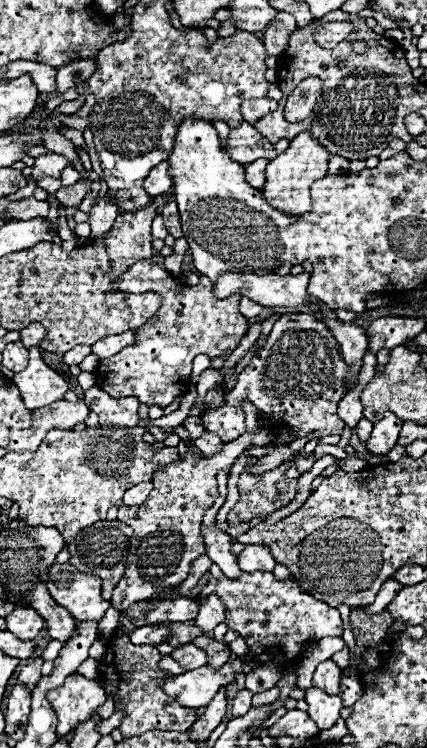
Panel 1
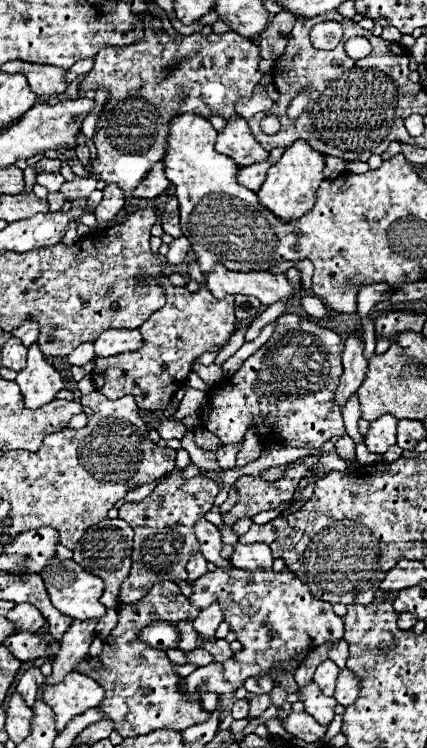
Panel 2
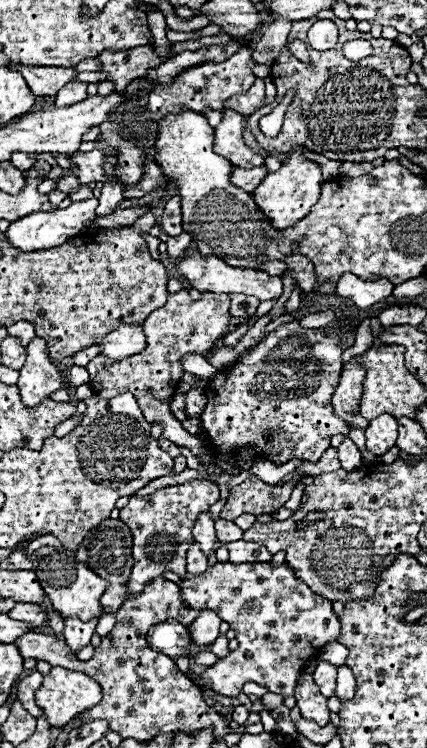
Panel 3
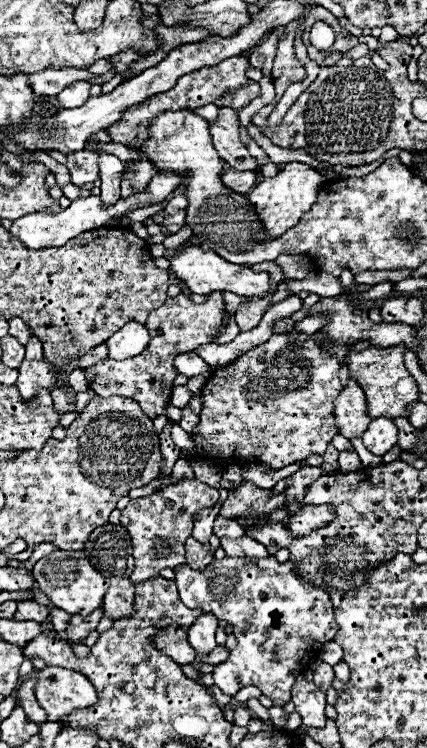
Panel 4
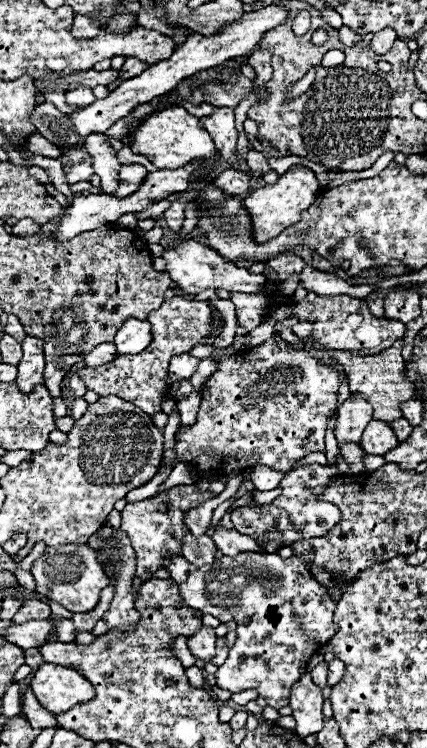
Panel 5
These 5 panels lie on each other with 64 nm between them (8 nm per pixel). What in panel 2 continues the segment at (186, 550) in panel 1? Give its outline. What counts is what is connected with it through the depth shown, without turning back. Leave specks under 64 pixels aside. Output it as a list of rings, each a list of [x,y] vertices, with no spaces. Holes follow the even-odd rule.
[[[242,442],[240,444],[228,444],[228,446],[222,446],[220,450],[215,453],[215,461],[218,466],[224,470],[232,469],[236,466],[236,456],[242,448]],[[174,468],[160,478],[154,492],[142,502],[126,502],[124,506],[120,506],[118,518],[132,526],[134,546],[132,568],[128,578],[120,586],[118,604],[134,604],[136,600],[144,598],[156,582],[186,580],[186,562],[200,552],[200,542],[194,534],[194,526],[214,506],[218,492],[220,490],[216,480],[206,478],[204,474],[186,480],[184,470]]]

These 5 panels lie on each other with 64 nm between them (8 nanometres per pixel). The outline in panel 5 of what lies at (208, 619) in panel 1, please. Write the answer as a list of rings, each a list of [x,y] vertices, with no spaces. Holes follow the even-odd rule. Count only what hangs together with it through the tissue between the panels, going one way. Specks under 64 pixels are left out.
[[[202,626],[196,634],[188,638],[188,648],[192,650],[192,654],[206,662],[212,658],[214,644],[216,644],[216,634],[214,634],[214,628],[210,626]]]

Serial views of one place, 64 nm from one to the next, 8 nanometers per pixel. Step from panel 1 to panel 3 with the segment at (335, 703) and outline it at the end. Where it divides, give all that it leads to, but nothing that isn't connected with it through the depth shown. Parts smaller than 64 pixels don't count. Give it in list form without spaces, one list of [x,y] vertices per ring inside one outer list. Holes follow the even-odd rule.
[[[306,674],[304,678],[298,680],[294,698],[296,698],[296,704],[302,712],[302,716],[308,716],[308,720],[316,720],[316,724],[328,724],[330,722],[328,698],[320,694],[320,690],[314,684],[310,674]]]

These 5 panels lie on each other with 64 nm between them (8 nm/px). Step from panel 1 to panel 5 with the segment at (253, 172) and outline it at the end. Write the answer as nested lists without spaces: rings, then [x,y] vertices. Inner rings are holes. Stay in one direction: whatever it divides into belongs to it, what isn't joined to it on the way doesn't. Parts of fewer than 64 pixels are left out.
[[[228,168],[228,170],[224,170],[222,174],[218,174],[214,178],[214,184],[216,184],[216,188],[238,196],[238,194],[248,192],[250,180],[252,180],[252,176],[248,172],[238,172],[234,168]]]

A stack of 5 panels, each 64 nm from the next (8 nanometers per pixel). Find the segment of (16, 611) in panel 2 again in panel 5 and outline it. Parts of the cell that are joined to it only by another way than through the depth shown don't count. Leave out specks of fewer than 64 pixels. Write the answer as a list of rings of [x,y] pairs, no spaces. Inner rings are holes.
[[[26,600],[22,602],[22,608],[12,618],[16,624],[28,622],[28,620],[48,620],[50,618],[50,606],[40,600]]]

